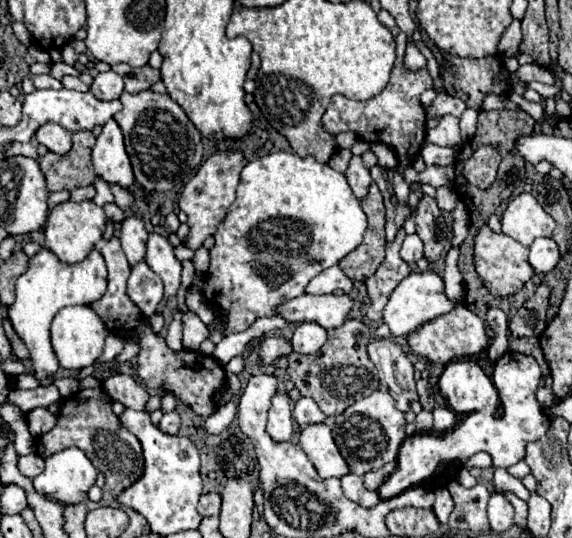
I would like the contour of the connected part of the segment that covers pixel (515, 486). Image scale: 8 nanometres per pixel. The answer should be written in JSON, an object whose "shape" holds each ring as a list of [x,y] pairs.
{"shape":[[[500,468],[494,474],[494,486],[496,486],[496,492],[514,492],[522,500],[530,498],[530,492],[524,488],[524,484],[518,478],[514,478],[506,468]]]}

